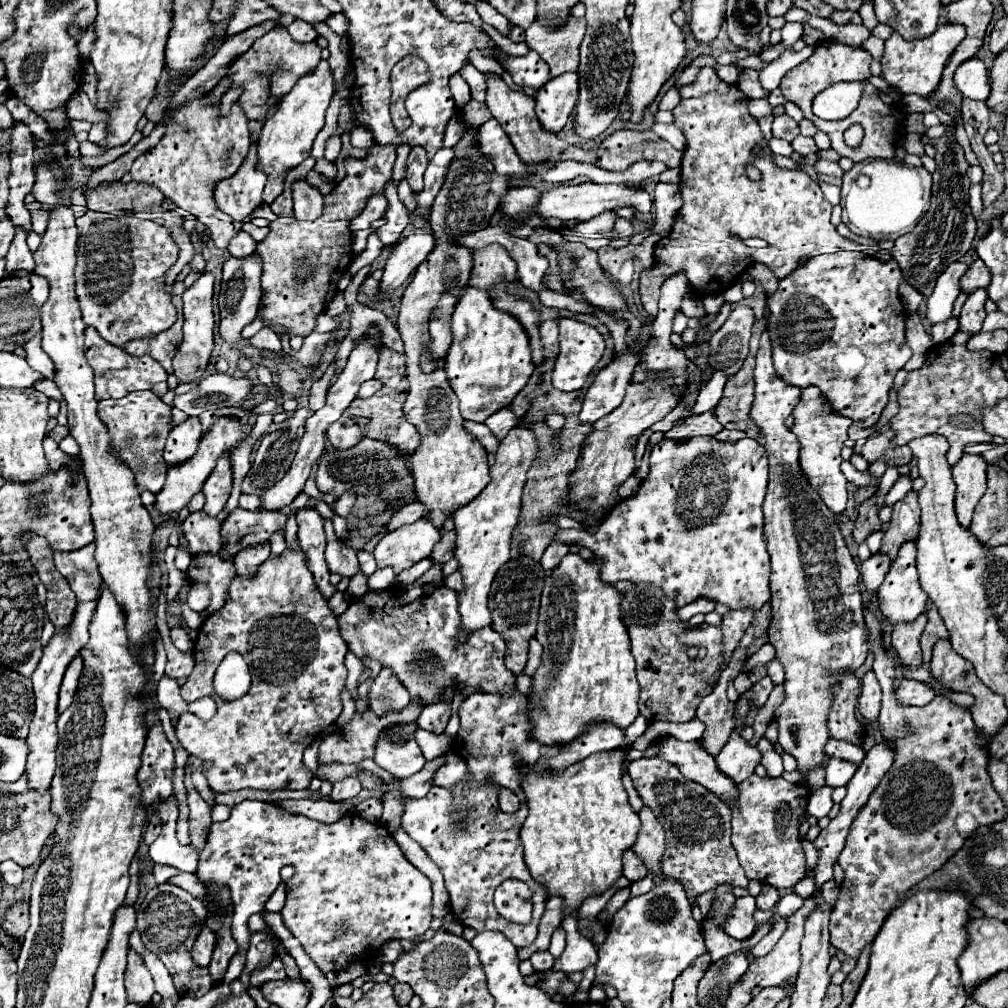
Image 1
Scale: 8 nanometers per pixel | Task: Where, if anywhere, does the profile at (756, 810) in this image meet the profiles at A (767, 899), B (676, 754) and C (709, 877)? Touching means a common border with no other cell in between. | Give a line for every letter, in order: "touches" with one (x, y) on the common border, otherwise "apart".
A: touches (771, 885)
B: touches (737, 796)
C: touches (734, 848)

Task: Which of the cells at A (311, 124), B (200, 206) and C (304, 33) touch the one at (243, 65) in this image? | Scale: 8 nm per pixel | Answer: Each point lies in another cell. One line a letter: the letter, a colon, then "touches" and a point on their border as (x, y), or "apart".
A: touches (297, 81)
B: touches (242, 111)
C: touches (297, 40)

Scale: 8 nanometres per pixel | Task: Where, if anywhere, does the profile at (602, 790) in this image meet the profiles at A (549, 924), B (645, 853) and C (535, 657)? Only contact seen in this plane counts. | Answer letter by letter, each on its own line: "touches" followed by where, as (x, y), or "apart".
A: touches (563, 900)
B: touches (638, 830)
C: apart

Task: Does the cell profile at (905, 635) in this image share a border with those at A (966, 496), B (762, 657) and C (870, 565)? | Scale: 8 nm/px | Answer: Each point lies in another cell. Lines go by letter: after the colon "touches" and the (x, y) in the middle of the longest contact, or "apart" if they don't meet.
A: apart
B: apart
C: apart

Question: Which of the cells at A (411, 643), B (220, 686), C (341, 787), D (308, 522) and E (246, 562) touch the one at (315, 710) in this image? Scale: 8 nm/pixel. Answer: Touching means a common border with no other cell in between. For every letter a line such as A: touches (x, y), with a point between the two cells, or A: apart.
A: touches (341, 633)
B: touches (216, 669)
C: apart
D: touches (310, 570)
E: touches (256, 569)

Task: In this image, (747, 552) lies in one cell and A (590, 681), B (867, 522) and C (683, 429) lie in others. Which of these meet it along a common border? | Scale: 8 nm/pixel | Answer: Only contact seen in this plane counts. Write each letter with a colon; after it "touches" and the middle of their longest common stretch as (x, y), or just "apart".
A: touches (601, 569)
B: apart
C: touches (690, 438)

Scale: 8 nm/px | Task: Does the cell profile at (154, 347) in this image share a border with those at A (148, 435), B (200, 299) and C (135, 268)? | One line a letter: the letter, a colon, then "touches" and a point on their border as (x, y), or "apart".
A: apart
B: touches (182, 338)
C: touches (156, 332)

